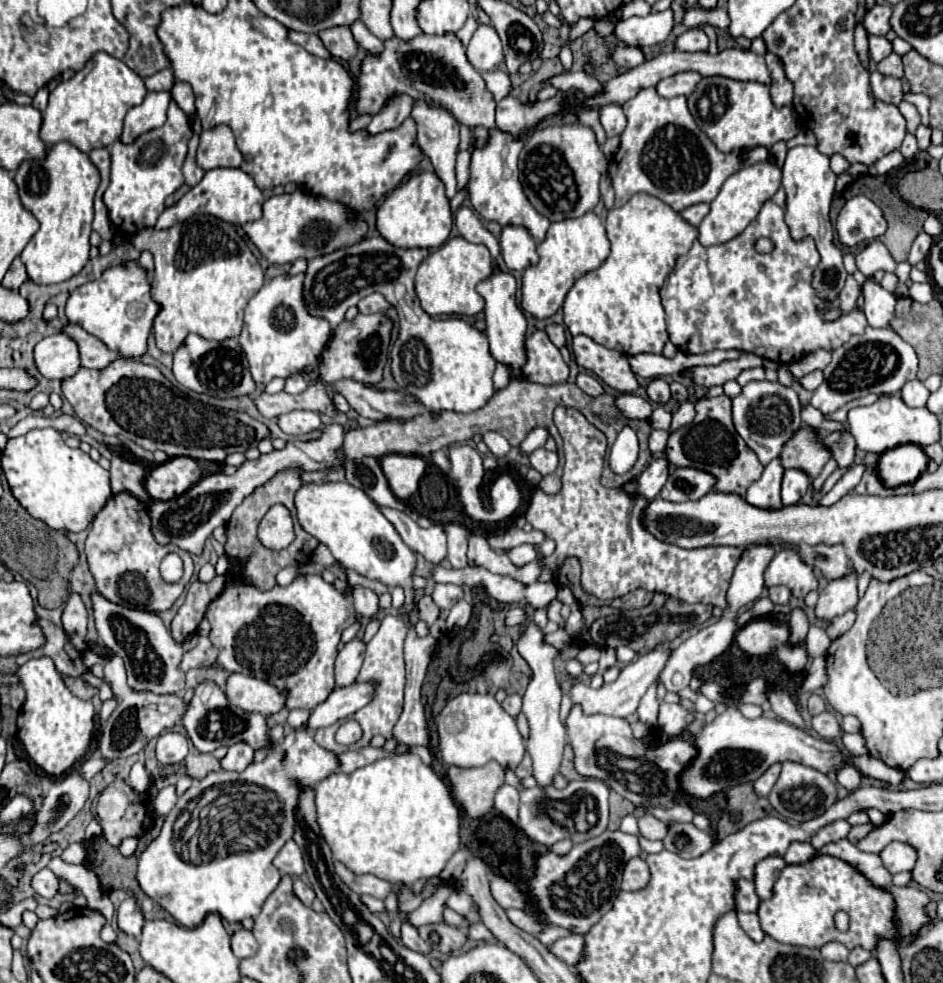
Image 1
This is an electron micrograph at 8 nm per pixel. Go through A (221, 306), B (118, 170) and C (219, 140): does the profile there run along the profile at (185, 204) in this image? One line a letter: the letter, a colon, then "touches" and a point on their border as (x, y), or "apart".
A: touches (194, 216)
B: touches (159, 216)
C: touches (222, 166)

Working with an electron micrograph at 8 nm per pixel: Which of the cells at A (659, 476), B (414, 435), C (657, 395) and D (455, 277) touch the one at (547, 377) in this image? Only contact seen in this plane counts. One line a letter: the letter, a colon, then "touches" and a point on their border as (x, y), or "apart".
A: apart
B: touches (542, 383)
C: apart
D: apart

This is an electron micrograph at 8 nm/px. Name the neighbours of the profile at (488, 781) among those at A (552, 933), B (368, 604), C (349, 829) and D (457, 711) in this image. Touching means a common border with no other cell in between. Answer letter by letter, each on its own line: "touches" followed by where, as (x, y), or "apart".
A: apart
B: apart
C: touches (454, 798)
D: touches (478, 766)

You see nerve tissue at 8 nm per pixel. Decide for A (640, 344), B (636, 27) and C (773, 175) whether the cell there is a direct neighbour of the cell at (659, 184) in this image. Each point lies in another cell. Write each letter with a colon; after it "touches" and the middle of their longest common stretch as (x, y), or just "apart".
A: touches (651, 195)
B: apart
C: touches (734, 173)

